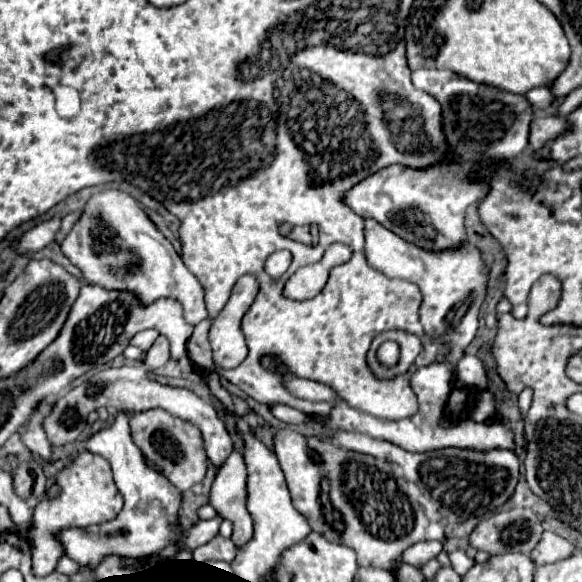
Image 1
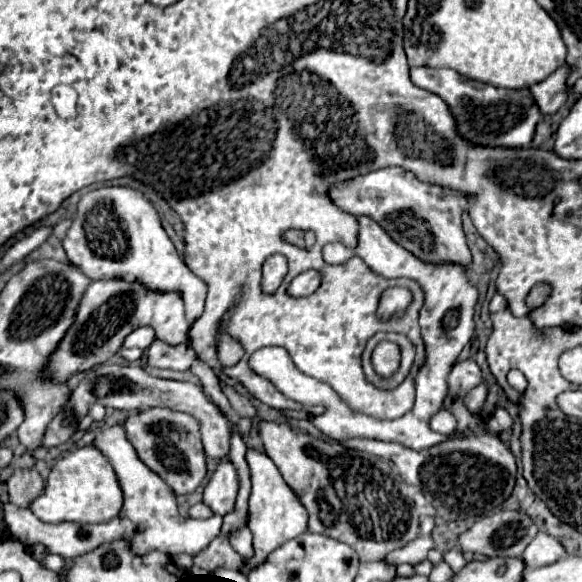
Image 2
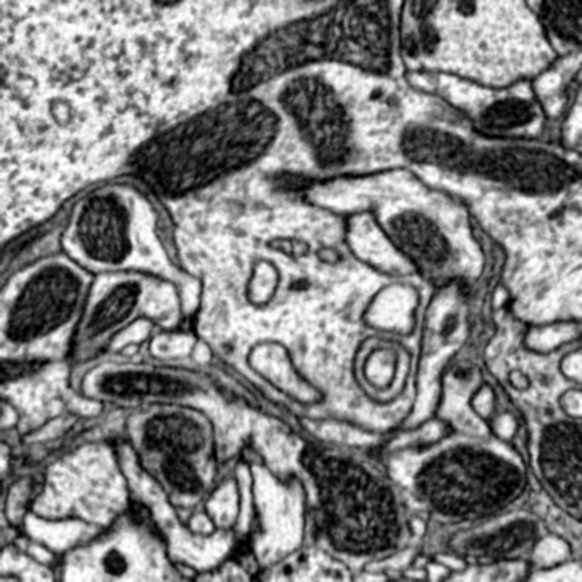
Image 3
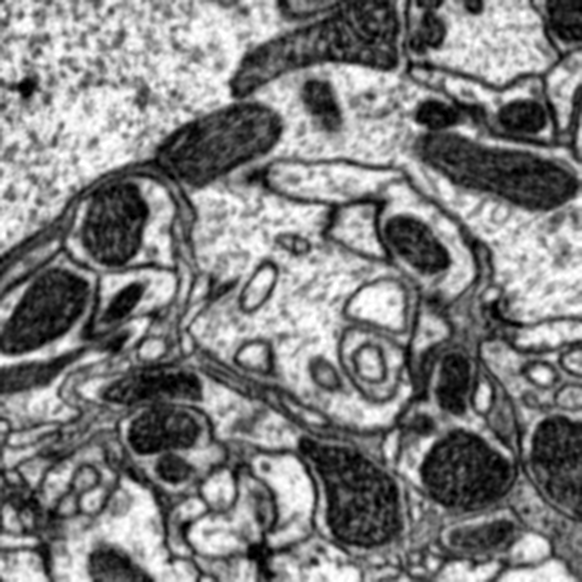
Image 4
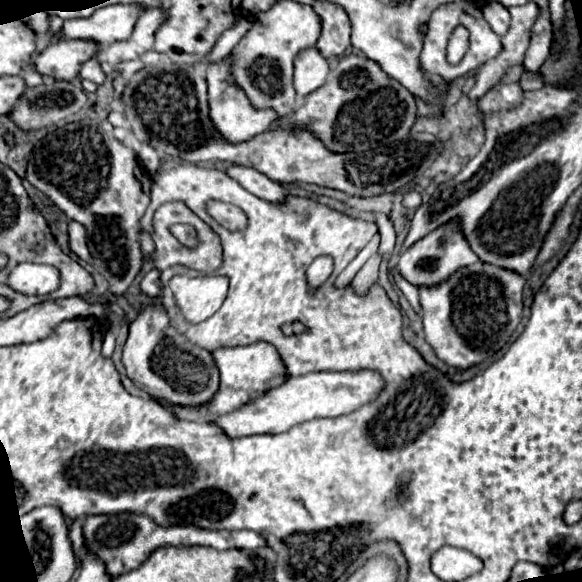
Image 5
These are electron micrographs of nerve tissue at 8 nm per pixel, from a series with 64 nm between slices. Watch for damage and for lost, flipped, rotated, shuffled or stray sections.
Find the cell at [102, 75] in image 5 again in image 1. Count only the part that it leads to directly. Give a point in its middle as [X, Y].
[446, 580]

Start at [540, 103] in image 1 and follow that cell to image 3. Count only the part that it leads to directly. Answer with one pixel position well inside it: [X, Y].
[551, 89]

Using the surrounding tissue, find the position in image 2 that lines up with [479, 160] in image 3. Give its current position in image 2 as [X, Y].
[474, 163]

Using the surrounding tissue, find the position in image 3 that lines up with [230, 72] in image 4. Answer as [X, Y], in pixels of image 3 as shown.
[228, 68]

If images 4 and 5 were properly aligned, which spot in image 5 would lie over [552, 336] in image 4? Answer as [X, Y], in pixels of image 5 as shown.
[34, 319]

